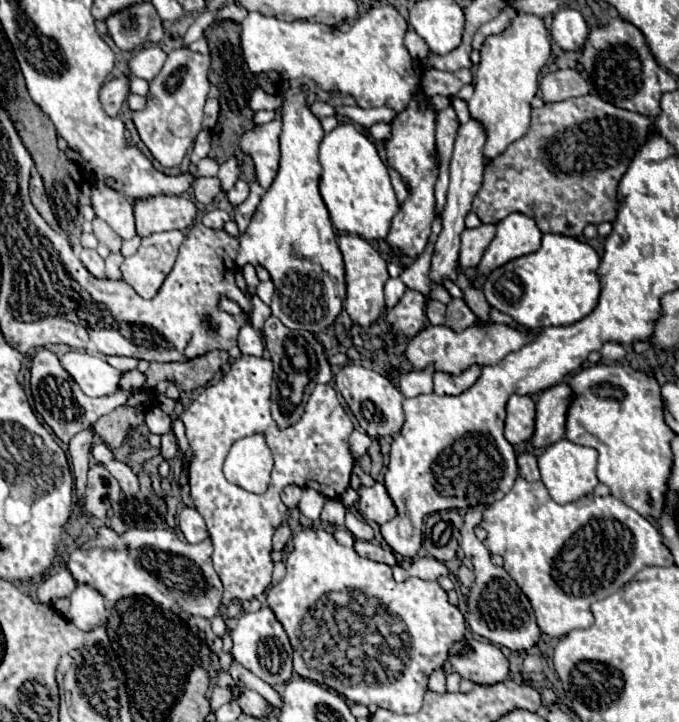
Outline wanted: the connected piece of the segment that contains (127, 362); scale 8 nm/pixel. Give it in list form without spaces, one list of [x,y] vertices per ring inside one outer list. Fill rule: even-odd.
[[[105,356],[105,360],[117,368],[119,372],[127,372],[127,370],[133,370],[137,366],[137,360],[135,358],[125,358],[125,356]]]

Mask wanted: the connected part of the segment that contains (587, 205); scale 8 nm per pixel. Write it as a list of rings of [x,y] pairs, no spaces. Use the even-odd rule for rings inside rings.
[[[587,94],[579,98],[569,98],[565,102],[545,104],[543,108],[531,110],[531,128],[529,132],[513,142],[505,154],[491,160],[485,166],[485,180],[481,190],[473,200],[473,212],[481,216],[485,224],[497,224],[511,212],[521,212],[531,216],[541,232],[567,234],[579,238],[587,224],[613,222],[619,210],[617,186],[629,168],[635,152],[647,142],[655,132],[655,124],[637,112],[617,108],[599,96]],[[625,124],[627,124],[627,158],[625,158]]]

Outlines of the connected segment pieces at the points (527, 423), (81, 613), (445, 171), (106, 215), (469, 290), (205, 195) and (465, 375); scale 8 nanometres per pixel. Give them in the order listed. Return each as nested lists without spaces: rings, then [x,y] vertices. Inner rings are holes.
[[[513,394],[507,400],[507,420],[505,438],[517,446],[529,442],[535,432],[535,402],[531,396]]]
[[[79,584],[71,596],[71,608],[69,608],[69,620],[83,632],[93,630],[103,622],[103,616],[107,614],[105,598],[95,588],[87,584]]]
[[[449,104],[445,110],[437,114],[437,154],[439,154],[439,180],[435,186],[435,198],[437,198],[437,212],[445,206],[445,194],[449,186],[449,160],[453,154],[453,144],[457,136],[459,120]]]
[[[97,180],[91,188],[91,206],[95,214],[105,220],[123,240],[135,236],[133,202],[127,196]]]
[[[459,272],[459,276],[457,276],[457,280],[455,280],[455,284],[465,292],[465,302],[467,302],[467,306],[471,308],[471,312],[479,318],[479,320],[487,320],[487,312],[489,312],[489,304],[487,304],[487,300],[485,300],[485,296],[483,296],[483,292],[479,292],[477,288],[473,288],[469,282],[467,282],[467,278]]]
[[[197,178],[193,184],[193,190],[195,190],[197,202],[211,204],[213,198],[221,192],[221,186],[219,186],[217,178]]]
[[[473,364],[461,374],[447,374],[447,372],[435,372],[435,394],[445,396],[445,394],[461,394],[467,388],[475,384],[475,380],[481,374],[481,366]]]

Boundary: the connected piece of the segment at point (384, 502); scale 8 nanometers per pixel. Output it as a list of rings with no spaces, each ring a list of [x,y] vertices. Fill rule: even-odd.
[[[375,484],[373,488],[363,486],[359,490],[359,512],[363,518],[373,520],[377,524],[385,524],[397,516],[397,508],[393,500],[389,498],[387,490],[383,490],[383,484]]]

